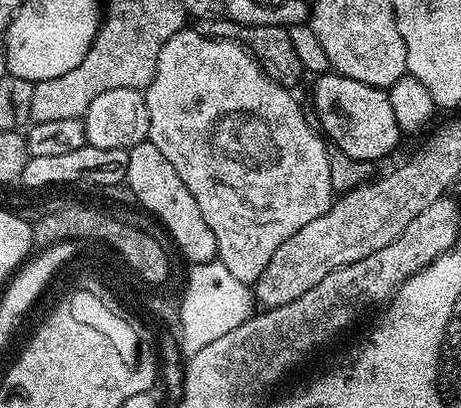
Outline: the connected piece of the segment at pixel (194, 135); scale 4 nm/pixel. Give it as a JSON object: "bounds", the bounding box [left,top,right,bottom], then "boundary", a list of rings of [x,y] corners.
{"bounds":[144,26,335,286],"boundary":[[[192,26],[182,28],[179,34],[175,34],[175,38],[167,42],[167,46],[163,46],[163,50],[159,50],[157,73],[148,88],[144,89],[144,94],[149,115],[148,143],[154,144],[163,154],[163,158],[167,158],[171,166],[175,166],[175,174],[183,178],[183,186],[187,186],[195,202],[199,202],[199,210],[203,210],[203,218],[207,218],[207,226],[211,226],[211,234],[215,234],[217,259],[223,266],[227,266],[236,278],[239,278],[239,282],[248,286],[252,285],[261,277],[263,270],[271,262],[271,256],[275,254],[275,250],[279,250],[279,246],[283,246],[283,242],[287,242],[291,234],[303,230],[307,222],[315,222],[315,218],[319,218],[333,205],[335,193],[331,186],[330,149],[325,148],[326,141],[322,133],[314,127],[311,120],[311,125],[309,125],[304,110],[297,105],[297,100],[293,97],[294,93],[284,88],[279,82],[272,80],[256,56],[244,44],[236,40],[218,40],[215,36],[204,36],[200,30]]]}

